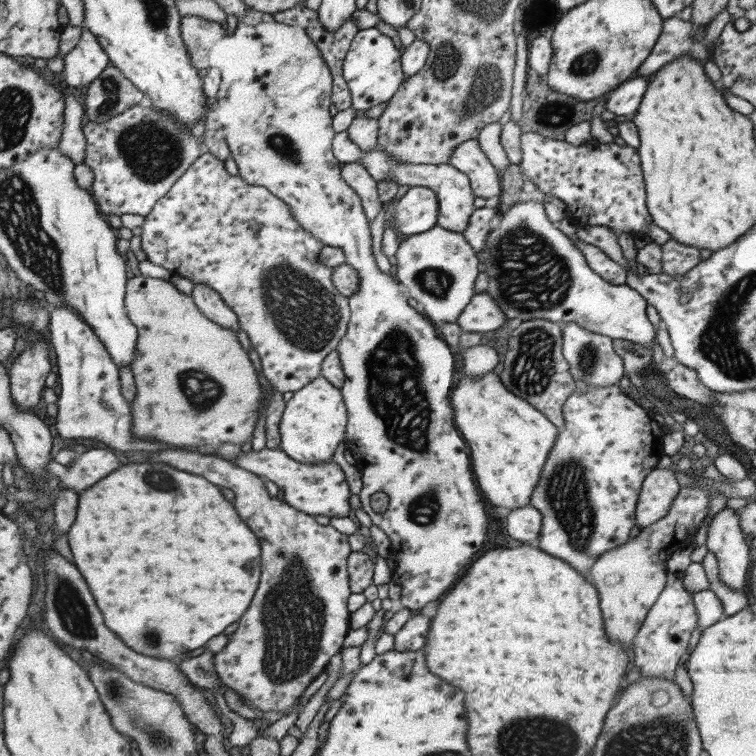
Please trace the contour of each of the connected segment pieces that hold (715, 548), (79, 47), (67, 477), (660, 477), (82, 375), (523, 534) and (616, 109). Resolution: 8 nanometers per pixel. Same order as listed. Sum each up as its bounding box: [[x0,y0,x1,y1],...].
[[704,506,751,592],[63,27,108,88],[46,448,119,492],[634,468,680,529],[48,306,171,452],[505,506,541,545],[604,77,648,116]]

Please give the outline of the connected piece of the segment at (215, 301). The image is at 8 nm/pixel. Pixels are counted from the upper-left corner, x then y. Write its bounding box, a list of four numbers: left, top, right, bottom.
[190,284,238,333]

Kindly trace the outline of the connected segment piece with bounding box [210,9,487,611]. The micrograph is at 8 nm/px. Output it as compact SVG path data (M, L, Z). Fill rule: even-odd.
M248 9L248 10L246 10L246 13L241 18L238 19L238 22L235 27L235 31L233 31L233 34L232 35L225 34L225 36L221 37L221 40L218 40L215 43L215 47L212 49L210 64L215 65L218 68L219 76L220 76L220 82L219 82L219 87L217 88L217 93L215 93L215 97L213 97L211 99L211 101L213 102L213 104L215 106L219 106L219 110L221 110L221 112L223 112L223 114L221 114L221 116L223 116L223 118L225 118L225 124L223 124L222 131L224 132L225 130L227 130L226 143L227 143L229 152L231 153L231 157L235 161L236 167L238 168L238 175L247 184L262 186L263 188L266 188L268 190L268 192L273 194L276 198L279 198L281 201L285 202L285 205L287 205L287 207L289 207L291 216L297 221L297 224L303 230L308 232L308 234L310 234L313 238L316 238L317 240L319 240L319 242L321 242L321 244L323 244L325 246L335 246L337 248L340 248L344 254L344 263L347 264L347 266L350 266L351 268L353 268L353 270L355 270L355 272L357 273L358 287L357 287L356 293L354 295L348 296L348 307L350 310L350 317L348 318L348 323L346 324L346 331L344 332L341 340L339 340L339 343L337 343L336 347L334 348L337 351L338 359L339 359L340 365L342 366L341 370L343 371L343 374L344 374L344 383L341 385L341 388L340 388L342 401L343 401L343 404L345 405L345 410L346 410L346 429L345 429L345 434L344 434L344 446L354 457L354 460L355 460L354 466L358 469L358 472L360 472L360 479L362 482L362 485L361 485L362 489L358 493L360 504L361 504L360 508L363 510L363 512L365 514L367 514L367 516L369 516L369 518L372 520L372 524L375 525L377 528L380 528L385 533L385 535L388 537L388 540L390 542L390 551L391 551L390 557L392 558L392 560L394 562L393 578L394 578L394 581L396 583L398 583L398 585L401 588L401 592L400 592L401 596L399 598L399 601L401 602L401 605L404 608L418 611L423 606L425 606L425 604L427 604L429 602L433 602L433 600L435 600L435 598L439 598L439 596L441 596L441 594L443 594L443 592L445 592L445 590L447 590L447 588L451 588L451 586L449 586L449 584L455 584L455 582L457 582L457 578L459 578L459 576L463 576L463 572L465 572L465 568L467 568L467 566L469 566L469 564L471 564L471 562L473 562L473 554L477 554L477 552L479 552L479 550L481 550L481 544L483 544L483 540L485 540L485 530L487 530L487 514L485 514L485 503L483 503L483 500L481 500L482 495L480 494L480 491L478 490L478 486L476 485L476 482L474 481L474 476L472 475L472 468L470 467L470 460L468 457L469 447L464 443L464 440L462 439L462 436L460 435L460 432L454 426L453 411L452 411L452 408L450 405L450 391L454 387L453 386L453 351L445 344L445 342L443 340L439 339L439 336L437 336L437 334L435 334L435 328L433 328L432 323L422 313L416 312L413 309L413 307L409 306L409 304L406 301L406 298L403 297L403 295L401 295L401 293L399 293L399 286L397 285L398 282L395 279L391 278L390 275L379 271L379 268L377 267L377 265L375 265L375 259L373 259L373 254L371 253L371 237L369 235L369 222L366 219L364 210L361 207L360 199L357 197L357 194L355 194L355 192L353 192L353 190L351 190L351 188L349 188L349 186L347 186L347 184L345 184L345 181L340 177L340 168L339 168L340 162L332 155L332 139L333 139L334 133L333 133L333 130L332 130L331 124L330 124L332 117L329 115L329 105L332 104L332 100L330 97L331 90L332 90L332 82L331 82L332 79L331 79L329 70L327 69L327 65L325 65L325 62L322 60L322 57L320 56L319 49L314 45L314 42L305 34L305 31L301 30L300 28L295 28L293 26L279 24L272 19L272 16L269 13L265 14L263 12L255 11L253 9ZM376 491L383 492L383 494L385 494L385 496L387 496L388 505L387 505L387 508L385 508L385 510L383 510L383 512L375 513L375 510L373 510L373 506L369 505L369 502L371 502L371 494L375 494Z

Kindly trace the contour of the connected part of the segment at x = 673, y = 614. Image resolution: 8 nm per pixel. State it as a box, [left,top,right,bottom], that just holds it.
[632,571,697,681]

